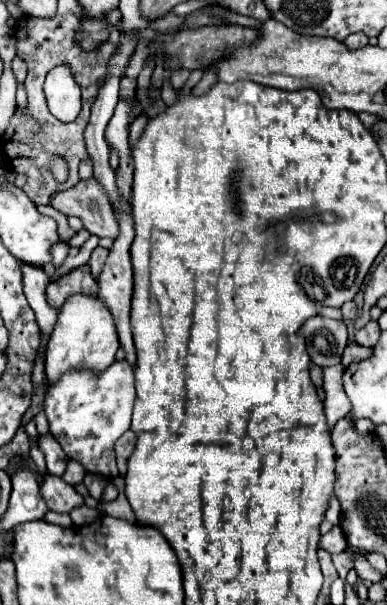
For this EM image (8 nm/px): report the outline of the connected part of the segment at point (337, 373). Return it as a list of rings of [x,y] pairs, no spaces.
[[[337,364],[337,366],[331,366],[331,368],[323,370],[323,380],[325,380],[325,384],[323,384],[323,390],[325,390],[325,416],[327,416],[329,428],[333,428],[333,424],[339,418],[349,416],[349,412],[351,412],[351,402],[345,396],[345,390],[343,390],[343,372],[345,372],[343,364]]]

